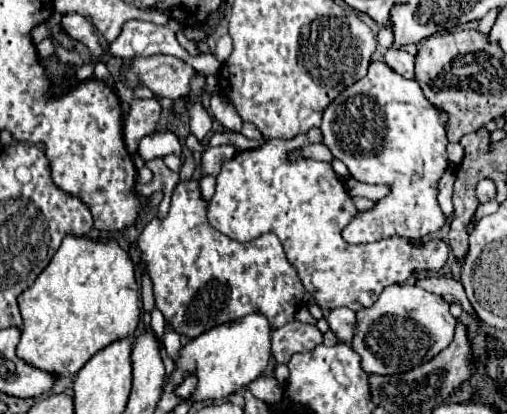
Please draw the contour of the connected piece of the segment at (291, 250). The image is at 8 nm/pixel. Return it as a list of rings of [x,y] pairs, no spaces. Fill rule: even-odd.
[[[310,128],[308,132],[294,136],[290,140],[280,140],[280,138],[268,140],[262,148],[242,150],[232,160],[224,162],[224,168],[220,168],[218,178],[216,178],[216,192],[210,200],[208,222],[218,232],[222,232],[228,238],[238,240],[238,242],[248,242],[248,240],[258,238],[264,232],[274,232],[284,246],[286,258],[296,268],[306,292],[312,294],[312,298],[316,300],[316,304],[322,310],[350,308],[354,312],[360,312],[360,310],[372,306],[386,286],[404,282],[412,272],[442,270],[442,266],[448,260],[448,246],[438,238],[434,238],[422,246],[414,246],[404,238],[384,238],[384,240],[378,240],[372,244],[344,242],[340,232],[350,222],[350,218],[356,214],[356,208],[354,208],[352,198],[348,196],[344,184],[336,178],[330,164],[316,162],[312,158],[290,160],[290,156],[288,156],[292,150],[300,150],[314,142],[320,142],[318,128]]]

